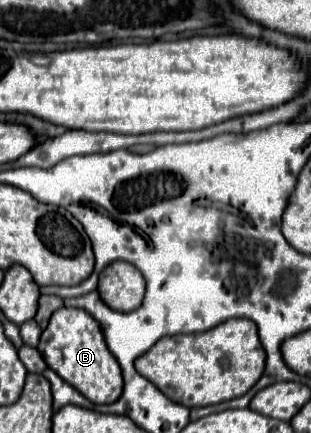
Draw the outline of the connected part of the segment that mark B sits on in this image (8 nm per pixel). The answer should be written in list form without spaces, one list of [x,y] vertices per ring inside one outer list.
[[[58,309],[50,319],[48,329],[42,331],[38,351],[50,369],[54,369],[66,383],[76,387],[92,403],[114,403],[120,399],[124,389],[122,369],[108,349],[98,321],[84,309]]]

